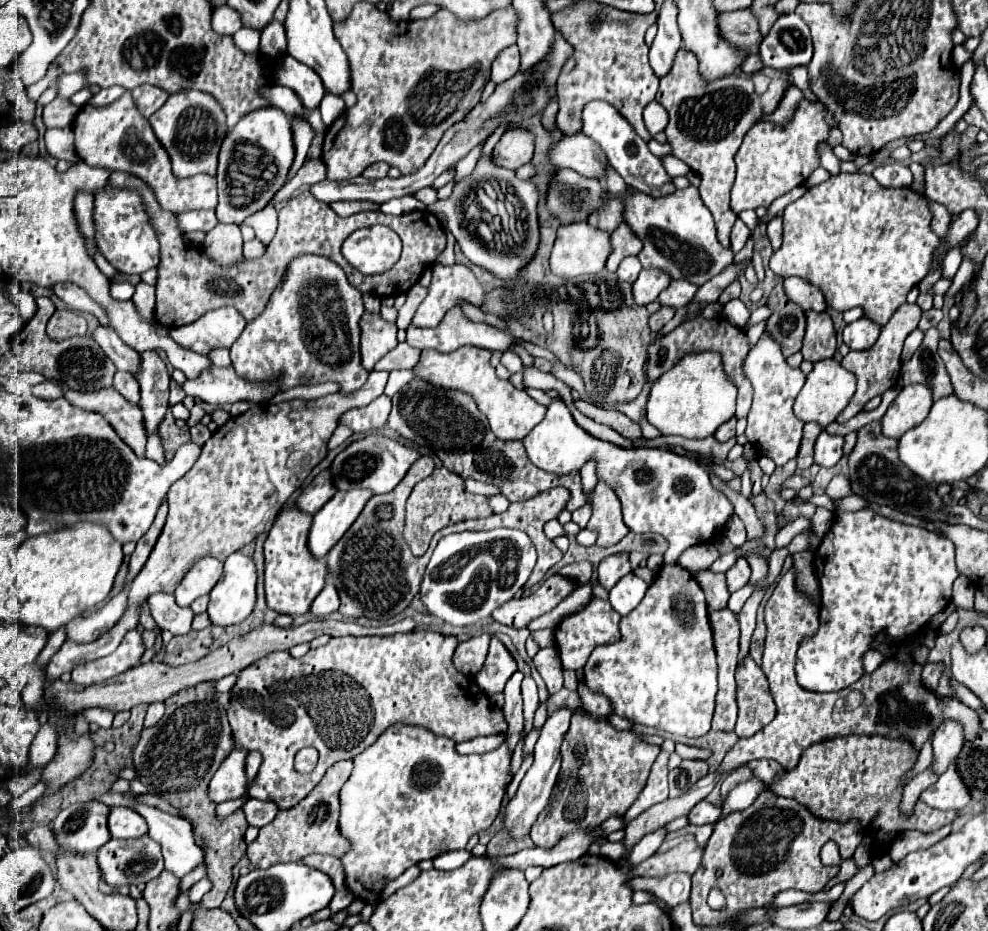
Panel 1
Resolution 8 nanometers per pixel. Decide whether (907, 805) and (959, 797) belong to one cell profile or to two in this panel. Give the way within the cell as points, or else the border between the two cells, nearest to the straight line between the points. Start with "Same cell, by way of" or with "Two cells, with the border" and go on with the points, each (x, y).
Two cells, with the border (918, 802), (919, 795), (923, 791), (925, 791), (925, 789), (928, 789), (931, 785), (933, 785), (933, 783), (936, 783), (938, 776)

